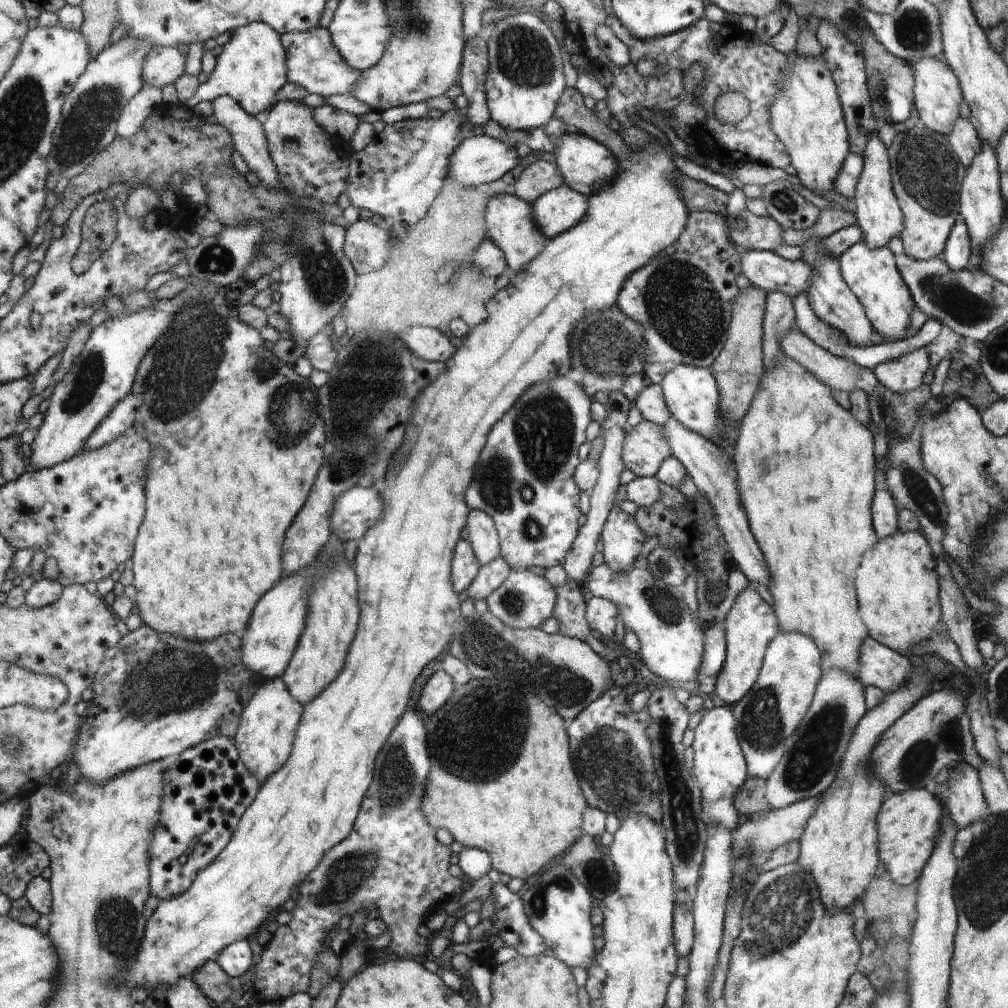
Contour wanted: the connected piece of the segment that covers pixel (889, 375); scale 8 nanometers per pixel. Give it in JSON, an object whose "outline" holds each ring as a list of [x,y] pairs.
{"outline":[[[926,345],[920,350],[914,350],[906,354],[900,360],[890,360],[882,362],[874,368],[876,378],[888,390],[896,391],[896,394],[904,394],[915,390],[922,384],[922,378],[926,376],[926,370],[930,368],[931,362],[928,362],[928,349]]]}

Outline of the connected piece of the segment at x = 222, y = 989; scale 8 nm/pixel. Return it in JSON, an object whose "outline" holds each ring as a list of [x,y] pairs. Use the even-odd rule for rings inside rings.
{"outline":[[[218,961],[208,962],[194,979],[216,1006],[228,1002],[234,994],[230,986],[232,977]]]}

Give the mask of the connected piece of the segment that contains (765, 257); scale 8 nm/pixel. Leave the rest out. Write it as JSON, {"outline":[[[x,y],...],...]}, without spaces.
{"outline":[[[743,250],[743,274],[757,288],[767,292],[782,292],[788,298],[796,298],[800,292],[807,292],[810,280],[814,278],[814,268],[801,258],[796,261],[784,260],[772,251]]]}

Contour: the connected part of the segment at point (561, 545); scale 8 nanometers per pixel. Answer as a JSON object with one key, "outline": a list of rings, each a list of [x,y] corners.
{"outline":[[[564,374],[548,384],[536,384],[516,406],[512,414],[492,430],[488,446],[480,454],[480,466],[476,466],[476,482],[468,488],[468,506],[491,515],[498,528],[504,562],[512,570],[531,566],[552,568],[563,564],[578,532],[578,484],[572,480],[574,468],[578,468],[578,448],[586,441],[586,429],[592,422],[591,400],[583,386]]]}

